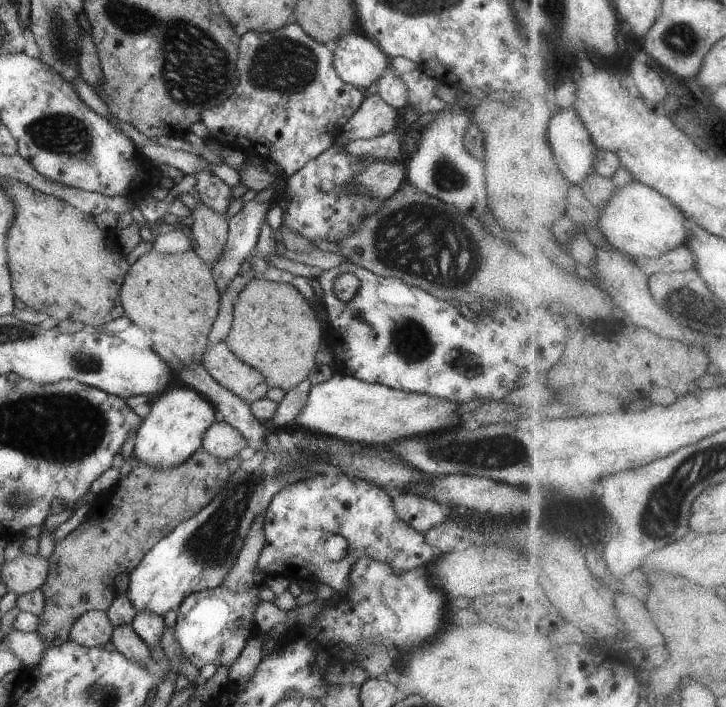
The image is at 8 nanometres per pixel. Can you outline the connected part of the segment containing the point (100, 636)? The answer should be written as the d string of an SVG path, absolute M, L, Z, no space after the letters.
M91 610L76 619L69 632L69 640L86 647L111 642L114 626L105 611Z

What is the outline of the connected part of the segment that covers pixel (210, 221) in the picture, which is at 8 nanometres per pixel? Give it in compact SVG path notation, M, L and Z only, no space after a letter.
M199 198L193 216L191 231L195 241L194 252L202 262L206 262L206 266L212 272L212 266L222 256L228 240L228 220L226 216L216 214L215 210L204 206Z

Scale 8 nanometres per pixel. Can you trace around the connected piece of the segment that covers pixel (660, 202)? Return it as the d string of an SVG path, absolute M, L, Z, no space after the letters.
M635 178L630 184L619 188L614 200L603 211L599 226L607 240L627 255L636 256L638 260L664 256L688 244L694 235L694 231L686 226L689 216L674 204L672 198Z

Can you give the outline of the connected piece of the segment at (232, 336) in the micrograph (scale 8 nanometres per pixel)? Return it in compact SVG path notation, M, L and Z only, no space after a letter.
M256 276L233 305L233 322L224 341L234 356L260 372L269 387L289 391L307 379L316 366L316 354L325 334L312 306L294 285Z

